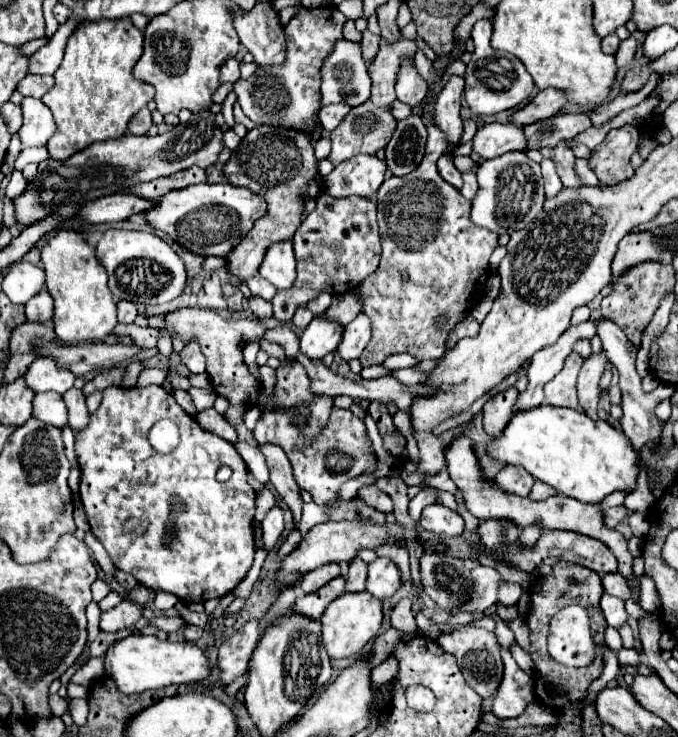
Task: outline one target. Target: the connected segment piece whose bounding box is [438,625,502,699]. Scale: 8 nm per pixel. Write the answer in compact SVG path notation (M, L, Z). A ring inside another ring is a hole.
M462 627L456 629L452 633L442 633L440 637L440 647L444 651L462 651L462 667L466 667L466 677L468 683L474 683L474 691L486 699L486 697L494 697L496 687L500 685L500 675L502 675L502 659L500 659L500 645L496 641L496 635L480 629L480 627Z

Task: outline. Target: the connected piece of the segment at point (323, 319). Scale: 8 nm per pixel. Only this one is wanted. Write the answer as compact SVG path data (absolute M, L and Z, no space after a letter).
M328 315L314 317L300 337L300 351L310 359L322 359L326 353L334 353L342 341L344 325Z

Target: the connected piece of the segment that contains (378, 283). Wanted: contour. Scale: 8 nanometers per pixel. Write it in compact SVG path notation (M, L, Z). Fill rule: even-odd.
M430 99L430 103L428 103L426 109L424 109L424 115L422 115L424 123L428 125L426 155L424 155L422 163L418 165L418 169L414 169L414 171L412 171L410 175L406 175L406 177L388 177L388 179L380 185L380 189L378 189L378 225L380 225L380 237L382 237L382 259L380 259L378 269L376 269L372 275L368 275L368 279L364 279L364 283L360 283L360 287L358 287L360 295L364 297L364 313L366 313L366 315L370 317L370 321L372 321L372 339L370 339L370 343L366 345L366 349L364 349L362 355L360 355L362 367L380 365L380 363L384 363L384 359L386 359L388 355L394 355L394 353L410 353L410 355L414 355L414 357L420 359L420 361L442 357L444 351L446 351L446 337L448 337L448 333L454 329L456 323L460 323L460 319L464 319L464 317L468 315L468 311L472 309L472 305L478 303L474 295L478 295L480 273L482 273L482 295L484 295L484 283L486 283L486 279L488 279L488 259L490 259L492 251L496 249L498 235L492 233L492 231L484 231L482 227L476 227L476 225L468 219L468 215L470 215L470 201L464 199L464 197L460 195L460 191L454 189L450 183L444 183L444 179L440 179L440 175L438 175L438 171L436 171L436 159L446 151L448 145L444 143L444 135L440 135L440 131L436 131L436 127L432 127L432 119L430 119L430 115L432 115L432 103L434 103L434 99ZM442 315L446 315L446 321L438 325L438 317L442 317Z

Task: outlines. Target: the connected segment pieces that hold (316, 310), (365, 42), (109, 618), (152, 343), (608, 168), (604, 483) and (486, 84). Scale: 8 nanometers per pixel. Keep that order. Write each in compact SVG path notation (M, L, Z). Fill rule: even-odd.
M324 293L324 295L316 297L316 299L312 299L306 307L308 307L308 311L310 311L312 315L320 315L320 313L324 313L324 311L330 307L330 303L332 303L332 295Z
M370 31L362 33L362 57L366 65L372 65L372 61L378 55L378 47L380 47L380 35L372 35Z
M122 601L122 603L116 605L114 609L102 613L100 629L102 629L102 631L108 631L108 633L116 633L116 631L120 631L120 629L132 627L132 625L140 619L142 611L144 611L144 605L132 603L132 601Z
M120 325L114 327L112 335L116 337L130 337L134 343L140 343L140 347L156 347L160 339L160 331L156 327L140 327L140 325Z
M632 125L612 129L606 139L592 149L588 157L590 169L596 173L600 185L616 185L634 175L630 165L632 153L638 145L638 129Z
M552 405L516 413L502 437L488 443L488 453L506 465L522 465L558 493L590 505L600 503L614 491L634 491L640 473L640 455L620 429L614 429L608 421L590 419L576 409Z
M482 19L472 29L472 41L474 41L474 53L468 63L466 71L466 101L474 115L494 115L500 111L514 109L528 101L528 97L534 91L534 81L530 73L524 69L524 65L506 51L496 51L490 45L492 37L492 23L488 19Z

